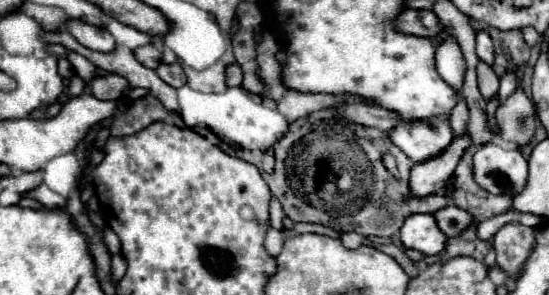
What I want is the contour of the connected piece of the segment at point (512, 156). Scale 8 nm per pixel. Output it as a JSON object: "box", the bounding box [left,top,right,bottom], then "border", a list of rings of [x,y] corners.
{"box":[472,144,528,196],"border":[[[484,144],[472,156],[474,180],[490,194],[516,196],[528,182],[528,160],[520,150],[504,150],[496,144]]]}

